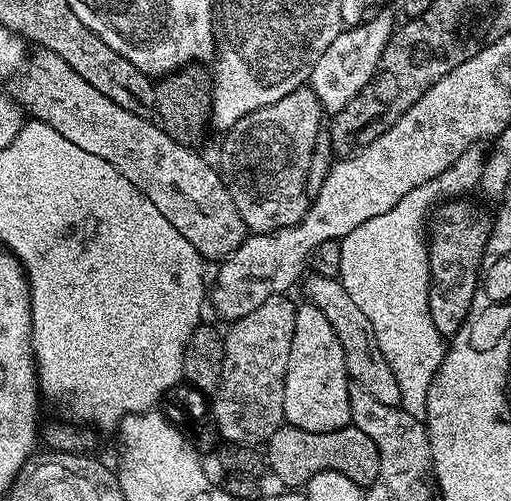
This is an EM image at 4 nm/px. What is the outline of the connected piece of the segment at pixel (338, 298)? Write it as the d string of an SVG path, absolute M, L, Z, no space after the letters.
M336 276L304 278L305 293L308 304L319 307L323 315L327 315L327 323L331 323L331 331L339 339L339 347L343 347L343 359L349 372L352 384L363 387L379 403L400 405L399 382L395 380L395 371L391 371L391 363L383 359L383 351L379 351L379 343L375 339L375 327L363 315L363 310L357 304L351 303L351 295L343 287L343 283Z

